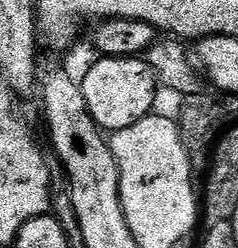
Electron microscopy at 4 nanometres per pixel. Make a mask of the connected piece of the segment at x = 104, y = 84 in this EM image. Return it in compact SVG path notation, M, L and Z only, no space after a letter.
M101 57L94 60L87 75L79 81L89 115L106 134L139 123L139 119L154 112L159 82L148 61L141 57Z

